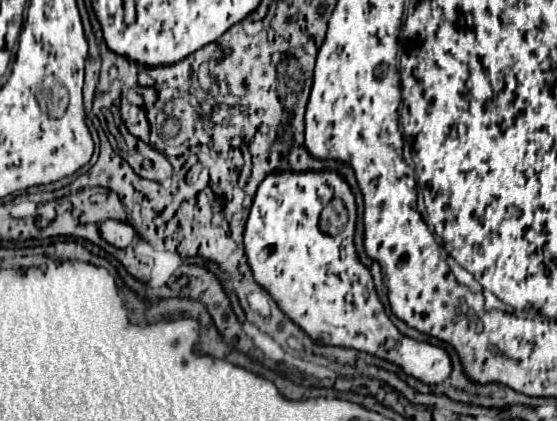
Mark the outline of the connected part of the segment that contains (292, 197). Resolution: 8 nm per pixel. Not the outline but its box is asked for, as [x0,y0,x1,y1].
[244,171,452,385]

